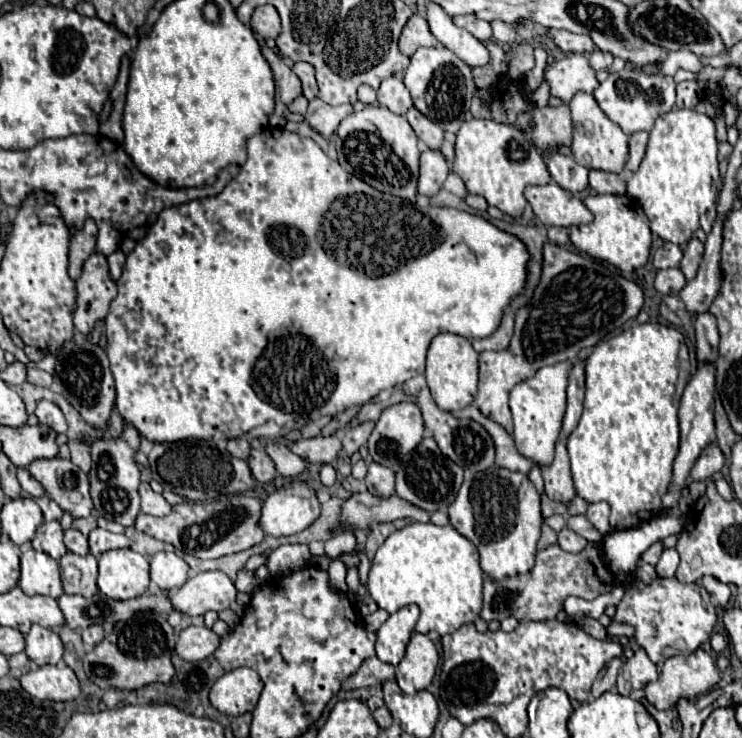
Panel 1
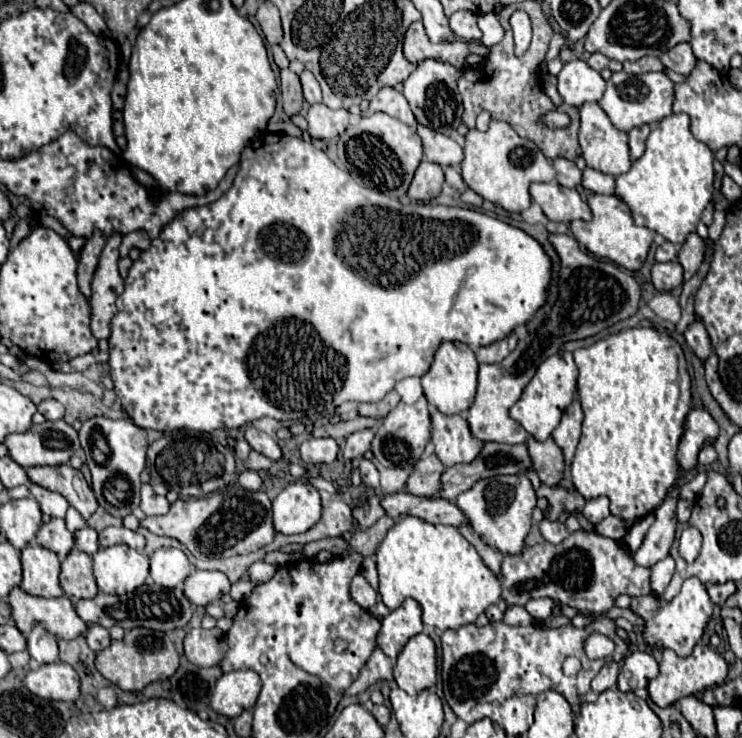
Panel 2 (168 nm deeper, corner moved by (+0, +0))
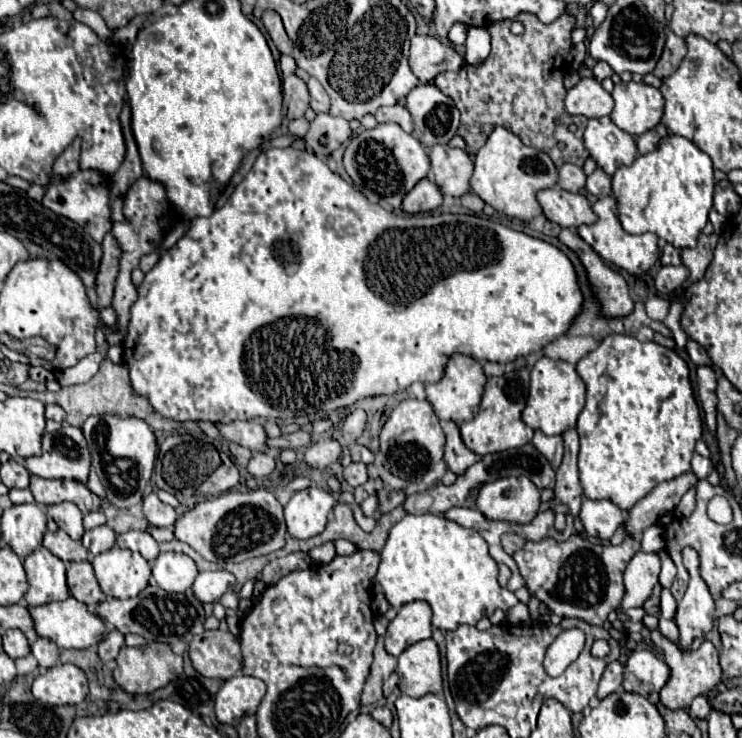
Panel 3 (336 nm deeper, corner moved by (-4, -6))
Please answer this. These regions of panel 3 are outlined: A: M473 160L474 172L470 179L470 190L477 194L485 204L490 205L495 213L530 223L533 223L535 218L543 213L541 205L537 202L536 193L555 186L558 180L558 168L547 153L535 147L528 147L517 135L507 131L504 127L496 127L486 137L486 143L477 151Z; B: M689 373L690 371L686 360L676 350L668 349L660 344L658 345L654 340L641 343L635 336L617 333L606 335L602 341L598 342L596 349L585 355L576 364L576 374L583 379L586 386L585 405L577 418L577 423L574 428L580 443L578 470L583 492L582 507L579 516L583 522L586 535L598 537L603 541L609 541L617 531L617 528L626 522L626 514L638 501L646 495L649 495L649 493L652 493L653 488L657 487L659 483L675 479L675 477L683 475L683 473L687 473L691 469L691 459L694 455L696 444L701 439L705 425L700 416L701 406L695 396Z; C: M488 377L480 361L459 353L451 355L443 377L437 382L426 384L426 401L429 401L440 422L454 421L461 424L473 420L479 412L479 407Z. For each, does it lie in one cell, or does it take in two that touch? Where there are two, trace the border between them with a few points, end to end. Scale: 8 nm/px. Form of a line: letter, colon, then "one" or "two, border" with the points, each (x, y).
A: one
B: two, border (583, 497), (593, 499), (607, 498), (626, 513)
C: one

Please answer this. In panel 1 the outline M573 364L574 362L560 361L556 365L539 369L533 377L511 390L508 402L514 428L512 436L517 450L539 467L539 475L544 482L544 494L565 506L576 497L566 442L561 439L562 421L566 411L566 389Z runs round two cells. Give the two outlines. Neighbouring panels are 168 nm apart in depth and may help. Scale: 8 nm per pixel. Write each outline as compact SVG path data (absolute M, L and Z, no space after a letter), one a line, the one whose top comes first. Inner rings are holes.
M560 361L556 365L545 366L534 373L533 377L522 381L509 394L509 409L513 421L513 439L519 453L532 459L536 466L550 465L554 459L555 447L562 436L562 421L566 411L566 389L570 369L574 362Z
M560 439L556 443L551 464L539 466L539 475L543 478L544 494L547 494L549 499L566 506L576 497L565 439Z

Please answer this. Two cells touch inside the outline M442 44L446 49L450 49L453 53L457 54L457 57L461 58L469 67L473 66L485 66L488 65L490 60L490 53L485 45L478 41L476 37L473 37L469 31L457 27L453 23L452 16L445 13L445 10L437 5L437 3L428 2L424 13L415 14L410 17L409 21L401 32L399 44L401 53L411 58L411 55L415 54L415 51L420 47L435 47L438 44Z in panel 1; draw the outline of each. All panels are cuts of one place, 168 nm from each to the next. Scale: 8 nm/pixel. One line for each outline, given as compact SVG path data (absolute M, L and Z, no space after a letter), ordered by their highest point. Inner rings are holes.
M428 2L423 16L436 41L457 54L466 65L469 67L488 65L490 53L485 45L466 29L457 27L452 16L445 13L440 5Z
M418 13L407 21L405 28L401 32L398 46L403 55L411 58L411 55L415 54L415 51L420 47L435 47L438 44L439 42L431 34L423 13Z

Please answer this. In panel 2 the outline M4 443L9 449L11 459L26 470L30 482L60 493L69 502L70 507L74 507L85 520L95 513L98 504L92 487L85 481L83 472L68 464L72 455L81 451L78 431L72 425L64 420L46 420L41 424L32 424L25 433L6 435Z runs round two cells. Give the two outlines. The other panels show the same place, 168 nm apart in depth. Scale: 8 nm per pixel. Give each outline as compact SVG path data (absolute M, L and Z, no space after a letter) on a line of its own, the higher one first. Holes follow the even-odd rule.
M64 420L44 421L32 424L25 433L10 433L6 435L4 443L9 449L9 455L15 463L27 470L37 465L68 464L73 454L81 451L78 431Z
M71 464L37 465L29 467L26 472L30 482L60 493L83 519L89 519L97 510L92 487L85 481L83 472L74 469Z

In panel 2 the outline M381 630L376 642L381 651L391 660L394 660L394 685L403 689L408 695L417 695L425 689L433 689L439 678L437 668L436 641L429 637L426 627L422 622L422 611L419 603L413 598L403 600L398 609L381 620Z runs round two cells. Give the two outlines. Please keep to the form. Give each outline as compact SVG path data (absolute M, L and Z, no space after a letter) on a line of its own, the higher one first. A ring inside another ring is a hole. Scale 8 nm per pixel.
M413 598L403 600L403 604L398 609L391 610L380 623L381 630L376 637L377 646L394 661L411 637L426 631L421 607Z
M427 634L411 637L394 662L394 685L411 696L433 689L439 678L436 641Z

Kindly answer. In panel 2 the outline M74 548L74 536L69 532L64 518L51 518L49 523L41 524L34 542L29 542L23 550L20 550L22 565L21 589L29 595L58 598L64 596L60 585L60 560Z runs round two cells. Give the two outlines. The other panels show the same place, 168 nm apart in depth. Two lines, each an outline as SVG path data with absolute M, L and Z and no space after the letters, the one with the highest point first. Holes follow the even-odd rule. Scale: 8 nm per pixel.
M51 518L49 523L41 524L35 541L53 551L60 560L74 548L74 536L68 531L64 518Z
M29 542L20 550L22 565L21 589L29 595L58 598L64 596L60 585L60 559L53 551Z

